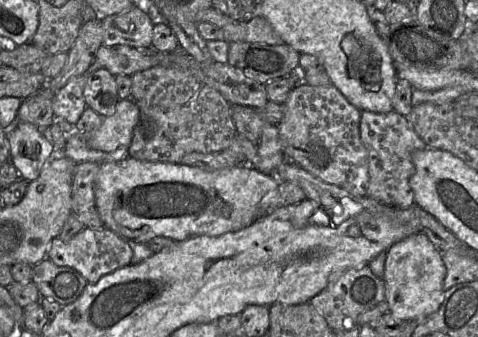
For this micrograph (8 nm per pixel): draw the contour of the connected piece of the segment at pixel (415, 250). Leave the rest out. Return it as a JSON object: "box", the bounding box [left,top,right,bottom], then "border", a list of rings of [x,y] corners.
{"box":[383,232,446,321],"border":[[[416,232],[393,244],[386,252],[383,282],[385,301],[396,317],[411,321],[435,313],[444,299],[446,267],[439,251],[429,238]]]}

